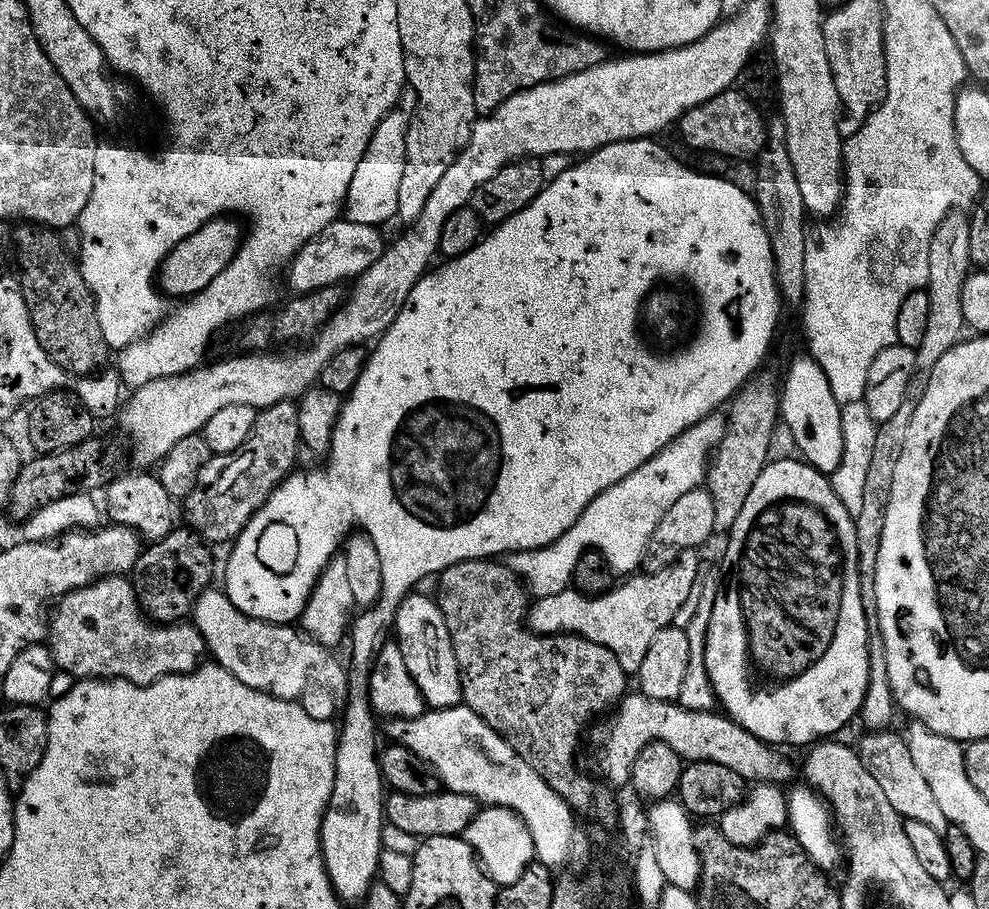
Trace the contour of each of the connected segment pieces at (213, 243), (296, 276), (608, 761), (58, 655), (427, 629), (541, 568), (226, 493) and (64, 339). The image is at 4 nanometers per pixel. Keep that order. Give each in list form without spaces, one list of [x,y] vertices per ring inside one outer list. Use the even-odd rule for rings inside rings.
[[[227,215],[215,216],[214,219],[208,220],[198,230],[194,230],[194,234],[190,234],[186,238],[182,238],[182,242],[175,244],[164,256],[158,269],[158,288],[165,297],[180,296],[176,298],[187,298],[198,294],[202,290],[206,290],[206,286],[210,286],[210,282],[214,282],[214,278],[218,278],[218,274],[222,274],[222,270],[226,270],[226,266],[234,258],[237,249],[242,243],[242,224],[239,219],[229,218]]]
[[[337,218],[326,230],[322,230],[314,238],[310,238],[292,257],[287,265],[288,284],[296,294],[313,292],[331,284],[337,286],[361,276],[368,267],[383,254],[386,239],[381,229],[374,225],[362,225],[359,222],[350,222],[345,218]]]
[[[636,690],[625,695],[615,705],[611,716],[612,721],[600,740],[601,774],[599,773],[609,785],[627,785],[632,779],[634,758],[638,758],[644,747],[655,740],[666,742],[666,746],[670,746],[670,750],[674,750],[674,754],[678,754],[685,762],[709,760],[718,762],[718,766],[730,766],[730,770],[734,770],[734,774],[738,774],[746,782],[784,786],[798,772],[797,765],[796,768],[792,765],[791,758],[780,753],[783,751],[777,750],[765,740],[759,740],[754,734],[750,734],[750,730],[746,730],[720,710],[690,710],[678,702],[655,700]]]
[[[127,575],[101,576],[92,583],[75,588],[55,601],[50,612],[46,646],[61,672],[86,680],[128,680],[131,684],[149,684],[163,676],[193,672],[206,656],[202,634],[191,622],[158,624],[144,615],[136,600],[136,591]]]
[[[409,594],[400,600],[394,625],[394,642],[402,650],[406,670],[418,686],[425,705],[429,709],[453,708],[463,701],[463,680],[460,677],[458,659],[451,645],[451,634],[437,601],[430,595]]]
[[[719,411],[712,412],[702,418],[694,426],[690,426],[678,438],[674,438],[654,458],[642,462],[634,474],[626,474],[622,482],[614,482],[552,544],[534,550],[514,552],[507,557],[508,567],[516,571],[524,581],[529,593],[539,598],[558,594],[572,583],[574,566],[578,566],[578,558],[593,550],[601,552],[608,560],[613,573],[632,574],[641,567],[644,551],[650,542],[650,534],[662,522],[662,514],[682,498],[690,490],[701,487],[705,483],[710,457],[724,437],[725,417]]]
[[[293,401],[274,402],[274,406],[259,409],[256,414],[256,427],[246,438],[243,448],[234,452],[209,455],[190,494],[183,497],[183,523],[212,546],[224,543],[227,545],[235,540],[237,534],[246,526],[246,522],[250,522],[250,518],[266,502],[266,498],[270,498],[272,491],[286,479],[289,472],[297,467],[296,451],[301,451],[301,448],[298,434],[298,410]]]
[[[20,222],[12,232],[12,244],[20,255],[18,287],[28,307],[34,334],[46,354],[70,374],[86,376],[103,369],[110,355],[102,328],[98,326],[96,298],[82,278],[80,265],[64,249],[57,233],[38,224]]]

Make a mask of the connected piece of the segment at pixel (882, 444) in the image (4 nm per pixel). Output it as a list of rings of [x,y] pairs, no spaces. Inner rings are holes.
[[[963,211],[951,212],[934,230],[934,238],[930,238],[930,274],[926,291],[930,298],[930,315],[926,322],[926,335],[916,350],[916,369],[910,374],[908,396],[902,402],[902,407],[894,415],[879,421],[874,438],[874,450],[870,450],[870,467],[866,473],[865,494],[862,497],[862,508],[855,519],[855,537],[858,541],[859,552],[859,590],[862,592],[863,612],[866,614],[868,634],[868,682],[863,705],[860,707],[859,717],[869,731],[883,731],[887,729],[896,715],[896,703],[892,698],[887,673],[886,648],[878,624],[877,598],[875,597],[874,570],[877,569],[878,548],[881,546],[882,528],[885,526],[885,510],[893,486],[894,469],[898,466],[898,458],[902,454],[902,446],[906,442],[906,429],[910,427],[910,418],[914,418],[916,402],[926,394],[926,386],[930,382],[932,368],[946,354],[946,350],[953,348],[961,339],[965,331],[964,315],[962,314],[962,286],[970,271],[970,226],[968,216]]]

